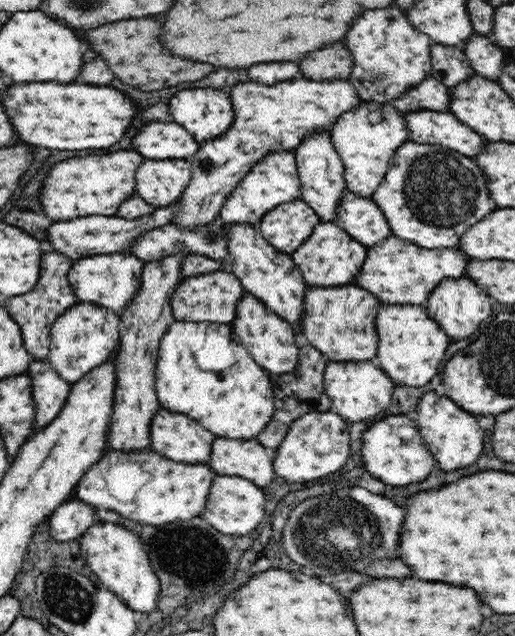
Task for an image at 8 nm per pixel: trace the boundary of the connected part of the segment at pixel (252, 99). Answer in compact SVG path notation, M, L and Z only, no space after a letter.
M290 80L280 82L276 86L262 86L262 84L236 84L230 92L232 106L236 120L227 130L214 139L203 142L198 152L191 159L193 174L186 190L182 192L178 203L176 216L170 224L178 225L182 229L196 230L202 225L208 225L219 216L221 206L226 202L239 182L250 172L256 162L260 162L266 154L275 148L295 151L302 138L312 130L333 130L337 118L348 110L354 110L361 102L354 85L350 81L312 82L312 80Z

